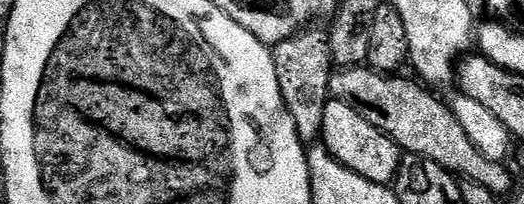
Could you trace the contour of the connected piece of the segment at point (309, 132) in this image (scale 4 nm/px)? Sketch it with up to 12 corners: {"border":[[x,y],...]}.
{"border":[[308,29],[275,44],[280,92],[305,140],[319,140],[332,44]]}

